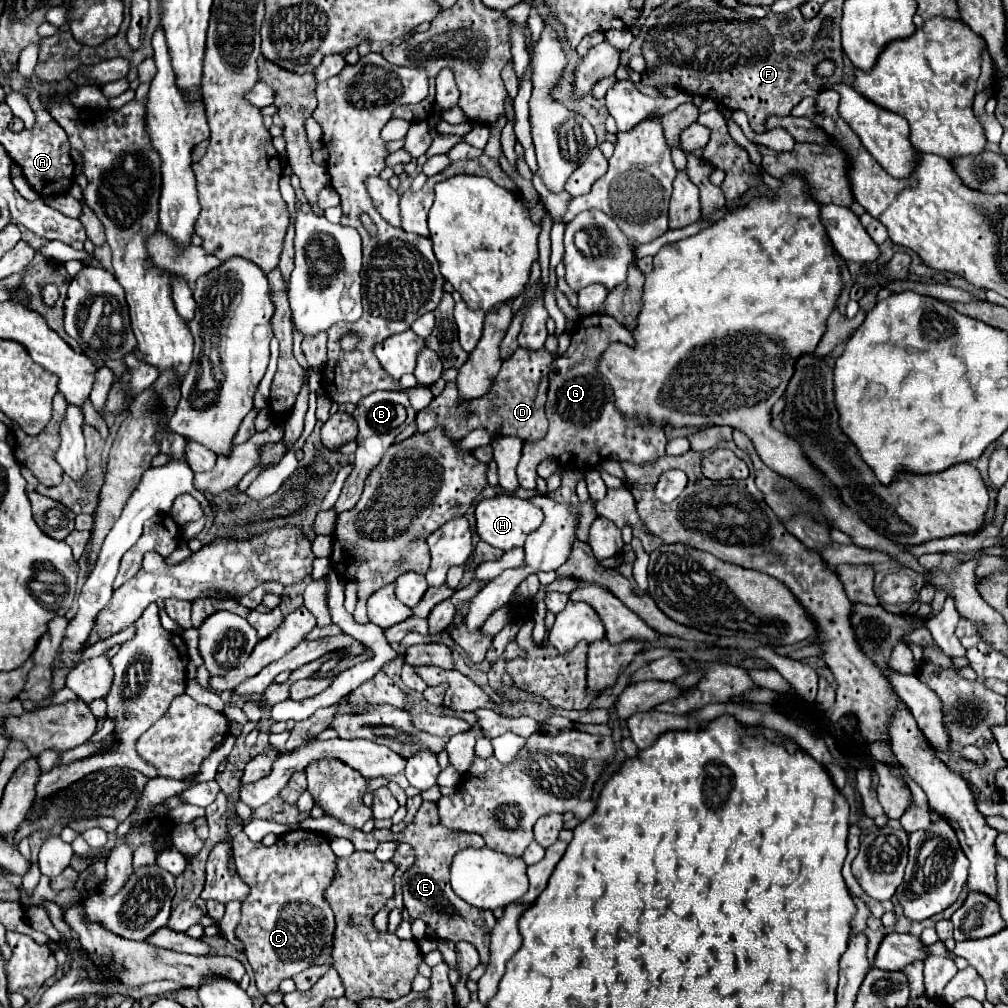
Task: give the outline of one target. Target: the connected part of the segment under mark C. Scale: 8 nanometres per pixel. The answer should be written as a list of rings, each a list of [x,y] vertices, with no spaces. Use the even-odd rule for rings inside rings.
[[[294,830],[284,834],[278,846],[272,846],[272,852],[234,852],[234,860],[240,878],[250,888],[248,898],[242,902],[242,920],[236,926],[236,936],[244,942],[258,990],[268,996],[278,990],[284,978],[330,960],[336,924],[324,890],[336,878],[338,858],[330,848],[328,836]],[[276,858],[278,876],[270,876],[276,872]]]

